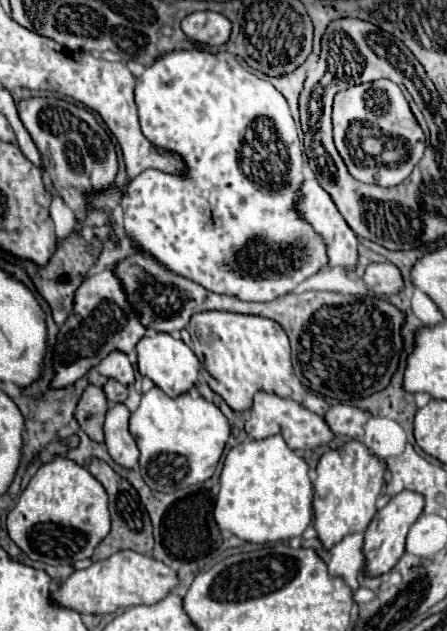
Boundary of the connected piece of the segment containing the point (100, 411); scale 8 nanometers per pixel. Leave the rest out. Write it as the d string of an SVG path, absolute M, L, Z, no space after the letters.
M87 386L79 404L77 404L77 410L75 410L75 418L81 426L81 430L97 444L103 444L105 438L103 438L103 418L109 410L109 402L107 402L107 396L103 394L103 390L99 386Z

